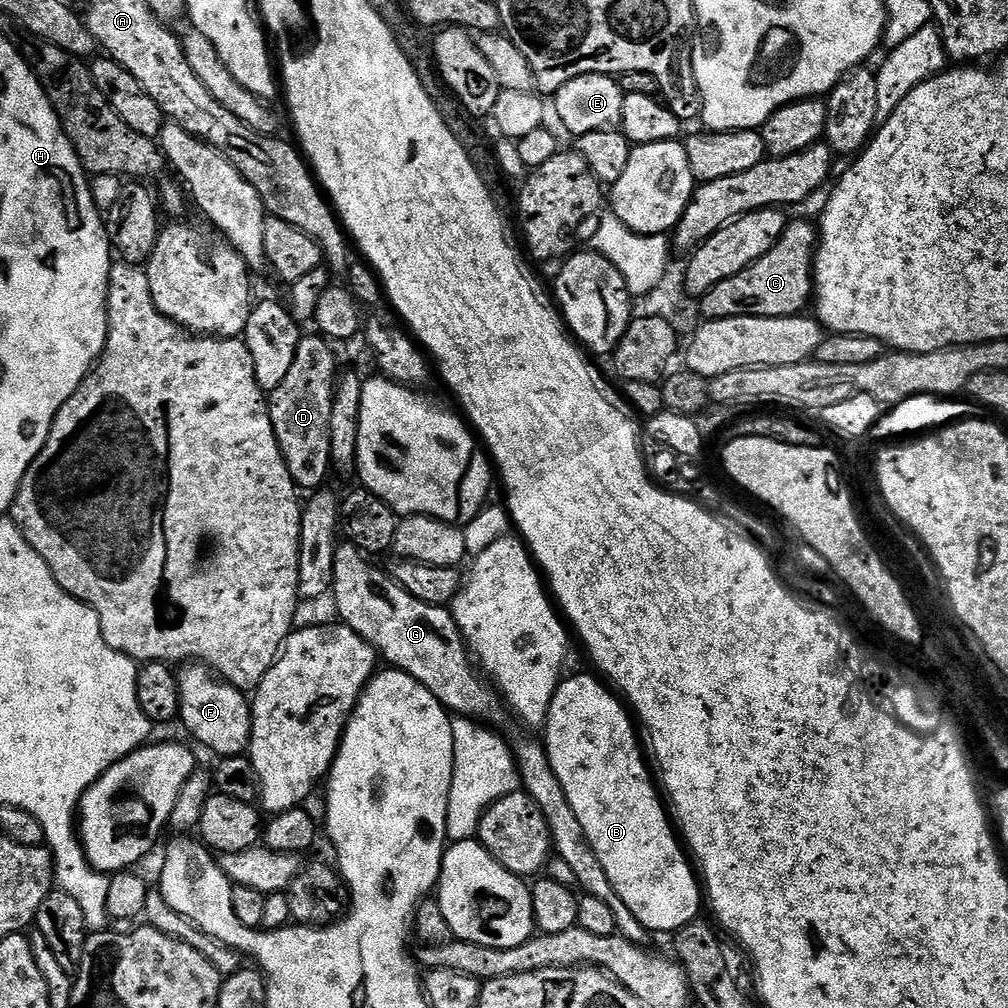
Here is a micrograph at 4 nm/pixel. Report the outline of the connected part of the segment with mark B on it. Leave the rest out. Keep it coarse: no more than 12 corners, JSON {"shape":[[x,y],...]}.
{"shape":[[561,679],[548,761],[610,886],[649,933],[702,888],[633,717]]}

